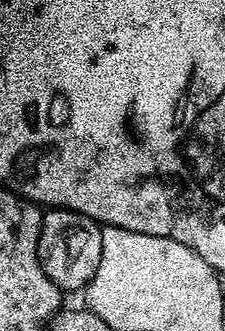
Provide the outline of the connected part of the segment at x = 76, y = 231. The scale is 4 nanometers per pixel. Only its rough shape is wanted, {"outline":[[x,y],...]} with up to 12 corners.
{"outline":[[69,208],[42,215],[39,262],[66,293],[103,258],[102,225]]}

